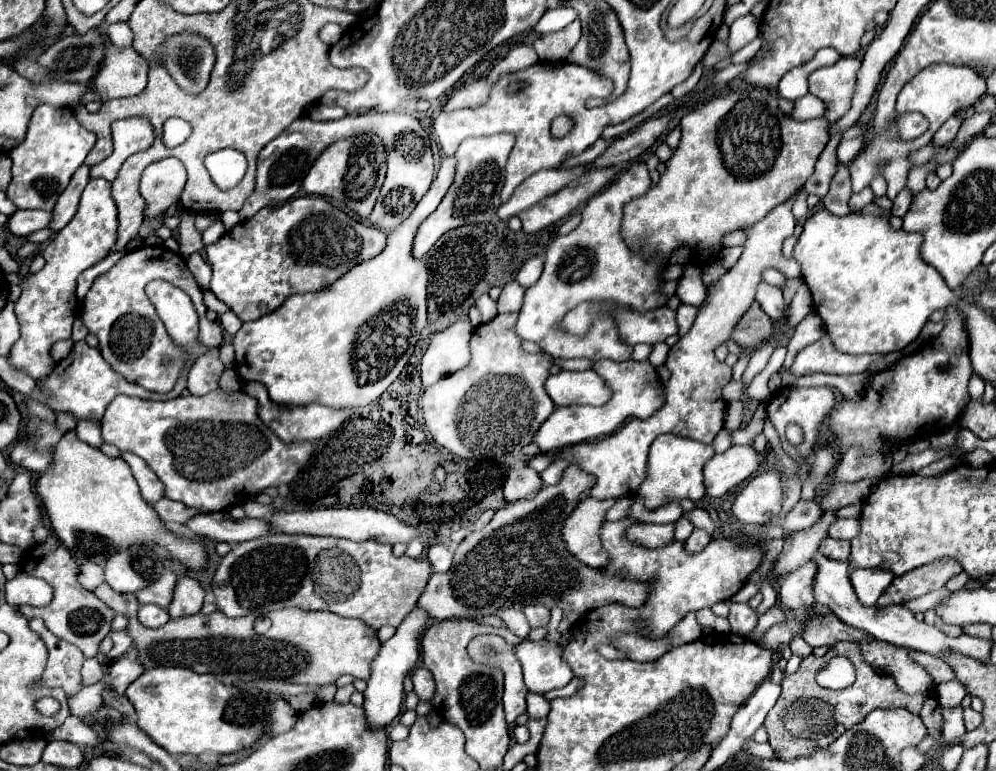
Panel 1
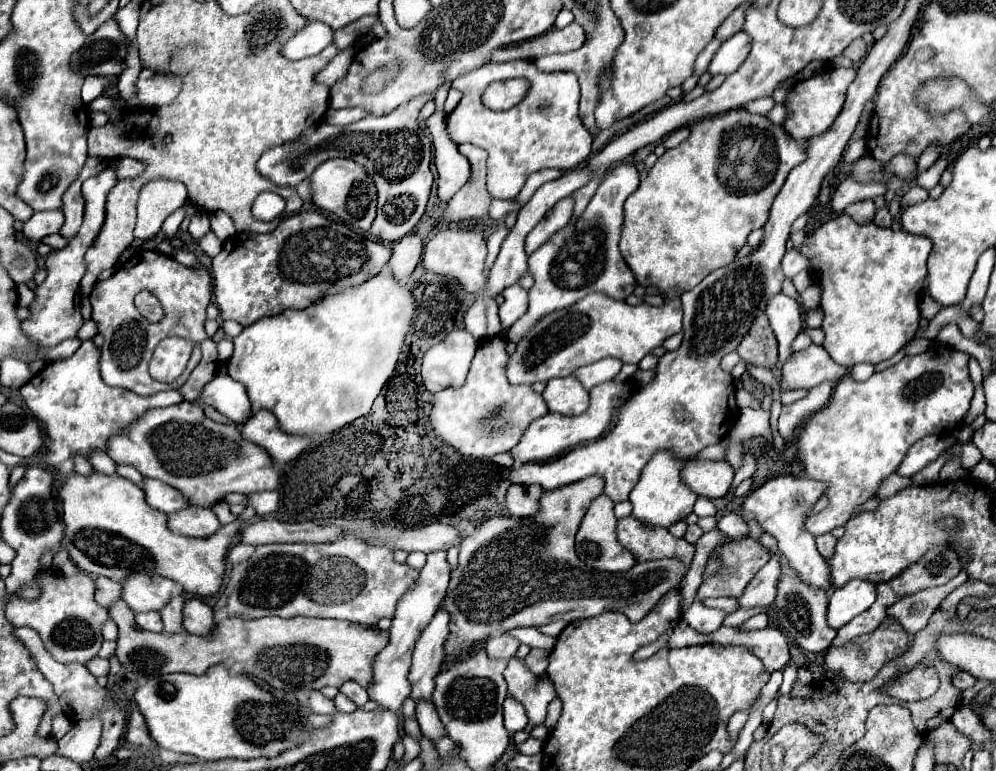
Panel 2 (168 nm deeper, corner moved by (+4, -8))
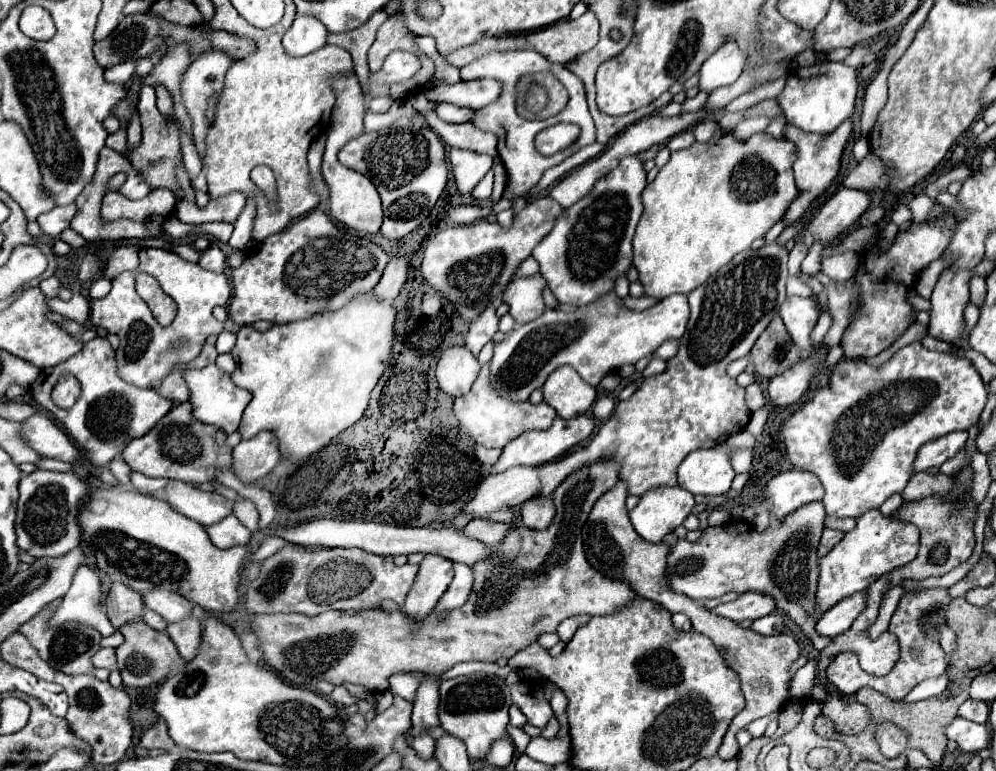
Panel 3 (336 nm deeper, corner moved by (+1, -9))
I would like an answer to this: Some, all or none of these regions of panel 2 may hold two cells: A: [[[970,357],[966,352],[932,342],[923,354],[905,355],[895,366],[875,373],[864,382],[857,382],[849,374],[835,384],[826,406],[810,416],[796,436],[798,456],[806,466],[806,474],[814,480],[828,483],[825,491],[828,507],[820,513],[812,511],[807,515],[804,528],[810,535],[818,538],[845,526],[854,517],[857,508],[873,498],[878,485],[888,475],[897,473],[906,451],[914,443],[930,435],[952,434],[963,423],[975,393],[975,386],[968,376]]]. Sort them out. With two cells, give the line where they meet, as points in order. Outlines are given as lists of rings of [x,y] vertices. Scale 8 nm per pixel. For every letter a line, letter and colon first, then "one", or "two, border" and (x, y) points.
A: one

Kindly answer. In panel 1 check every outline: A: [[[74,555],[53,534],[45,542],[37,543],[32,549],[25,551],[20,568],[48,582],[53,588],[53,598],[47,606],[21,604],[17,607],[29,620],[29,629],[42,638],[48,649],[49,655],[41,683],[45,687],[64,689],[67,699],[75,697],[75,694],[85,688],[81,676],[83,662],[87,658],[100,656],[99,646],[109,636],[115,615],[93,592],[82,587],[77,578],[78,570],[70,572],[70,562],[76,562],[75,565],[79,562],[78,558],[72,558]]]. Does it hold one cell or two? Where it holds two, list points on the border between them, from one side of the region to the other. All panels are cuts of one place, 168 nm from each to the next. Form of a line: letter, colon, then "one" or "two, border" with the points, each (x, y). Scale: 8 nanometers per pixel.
A: two, border (29, 621), (34, 617), (39, 617), (55, 635), (73, 643), (83, 653), (85, 658)

